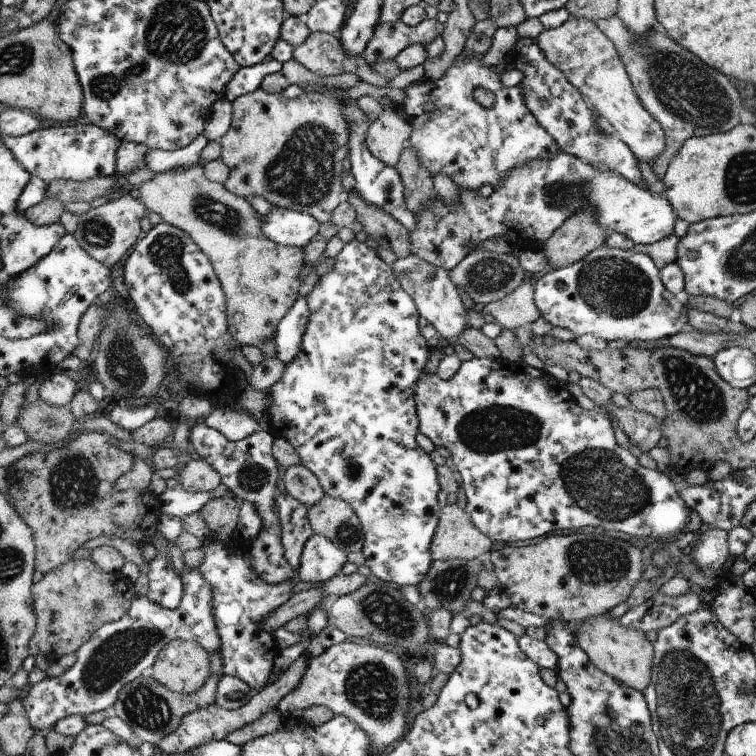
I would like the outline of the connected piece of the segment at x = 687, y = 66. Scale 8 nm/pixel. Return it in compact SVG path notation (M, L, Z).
M616 15L606 20L598 20L595 24L614 44L642 106L662 126L662 130L666 134L666 160L675 156L686 140L690 138L729 132L741 124L740 106L742 104L740 102L742 100L740 100L738 90L728 80L728 76L707 66L692 52L679 46L676 41L667 36L658 24L644 36L634 36Z

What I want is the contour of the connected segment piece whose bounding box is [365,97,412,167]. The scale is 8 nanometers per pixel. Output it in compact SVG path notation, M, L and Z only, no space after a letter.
M387 97L379 99L378 102L388 109L369 123L365 137L366 148L386 166L395 167L412 134L412 128L409 122L402 120L397 114L396 103Z

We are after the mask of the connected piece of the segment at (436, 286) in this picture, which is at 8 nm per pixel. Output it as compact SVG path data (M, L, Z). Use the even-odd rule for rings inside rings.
M415 255L398 258L391 268L402 289L412 296L420 319L432 324L439 336L448 342L449 350L451 350L454 345L460 342L460 334L471 326L468 324L468 309L464 307L449 272L438 268L438 266L433 266Z

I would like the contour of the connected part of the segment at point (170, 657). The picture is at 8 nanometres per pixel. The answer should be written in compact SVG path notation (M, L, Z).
M195 641L167 643L152 668L152 678L158 684L180 695L198 692L209 681L208 676L208 652Z

